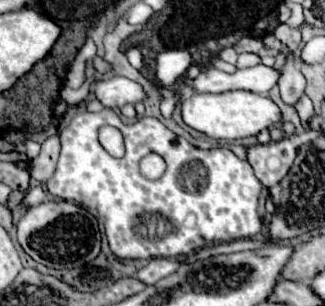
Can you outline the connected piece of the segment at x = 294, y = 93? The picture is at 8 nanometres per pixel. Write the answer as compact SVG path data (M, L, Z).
M281 47L281 53L287 55L287 61L285 61L285 65L281 67L281 79L279 79L281 99L283 99L287 105L295 107L297 101L303 97L305 77L303 77L301 71L299 71L299 63L297 63L295 55L293 55L289 49L285 49L285 47Z

